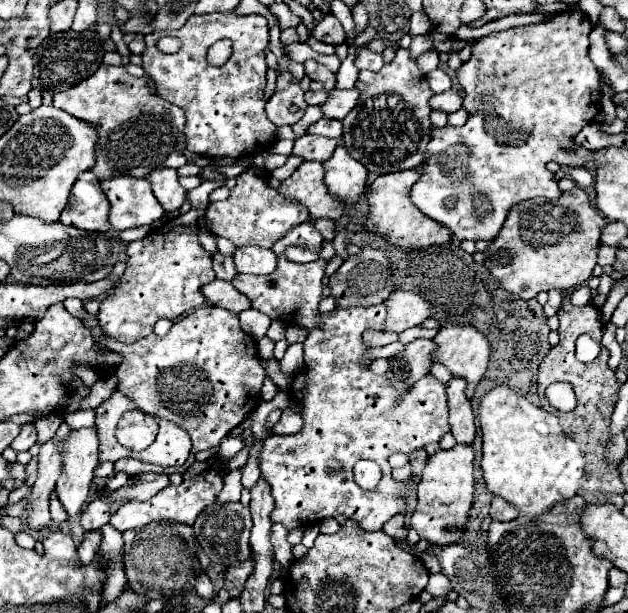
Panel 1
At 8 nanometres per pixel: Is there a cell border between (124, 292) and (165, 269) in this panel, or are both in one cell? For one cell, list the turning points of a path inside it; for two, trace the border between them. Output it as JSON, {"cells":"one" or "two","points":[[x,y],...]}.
{"cells":"one","points":[[138,288]]}

